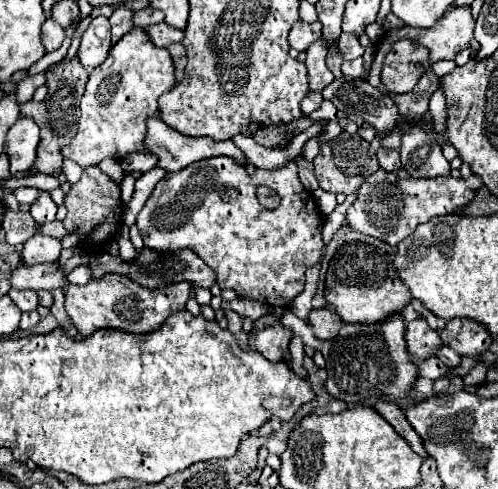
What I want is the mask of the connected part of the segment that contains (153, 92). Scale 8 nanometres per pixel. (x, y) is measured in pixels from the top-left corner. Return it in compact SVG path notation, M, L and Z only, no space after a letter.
M132 28L110 48L108 58L90 72L80 102L82 116L78 132L72 142L62 148L62 156L88 168L104 158L120 160L128 152L146 152L142 146L146 118L158 112L158 98L174 84L174 64L168 50L154 46L144 28Z

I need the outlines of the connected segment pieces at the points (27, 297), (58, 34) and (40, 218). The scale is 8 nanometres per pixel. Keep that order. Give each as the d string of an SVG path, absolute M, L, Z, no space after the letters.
M10 290L8 292L8 296L18 304L18 308L22 310L22 312L30 312L30 310L36 310L36 306L38 306L38 298L36 298L36 292L32 292L32 290Z
M52 20L44 22L44 26L42 26L42 42L44 42L46 52L58 50L62 46L64 38L66 38L66 32L64 32L64 28L60 24L56 24Z
M46 190L40 192L38 200L30 208L30 214L36 220L36 224L40 224L40 226L44 226L44 224L48 224L48 222L54 220L54 216L56 216L56 204L50 198L50 192L46 192Z

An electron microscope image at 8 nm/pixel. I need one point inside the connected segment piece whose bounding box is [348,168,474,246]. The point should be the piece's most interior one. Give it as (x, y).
(389, 205)

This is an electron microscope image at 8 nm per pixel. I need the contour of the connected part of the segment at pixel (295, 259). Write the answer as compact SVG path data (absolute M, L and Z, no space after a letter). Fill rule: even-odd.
M214 156L190 164L180 172L166 172L136 220L146 248L158 252L192 248L216 272L220 288L232 288L240 298L284 308L290 306L290 302L302 292L306 268L312 268L320 262L324 250L322 224L322 214L318 212L318 204L312 192L308 192L300 184L296 162L288 162L280 170L248 174L246 166L236 166L236 160L228 156ZM258 184L264 184L278 192L280 206L276 210L266 210L260 206L260 202L256 200Z

